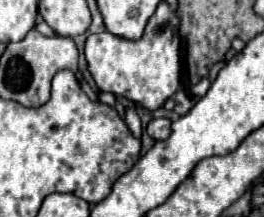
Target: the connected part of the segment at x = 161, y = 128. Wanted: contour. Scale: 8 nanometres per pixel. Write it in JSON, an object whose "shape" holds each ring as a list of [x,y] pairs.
{"shape":[[[167,118],[151,120],[151,122],[147,124],[147,134],[149,134],[153,140],[165,140],[165,138],[171,134],[171,120],[167,120]]]}

